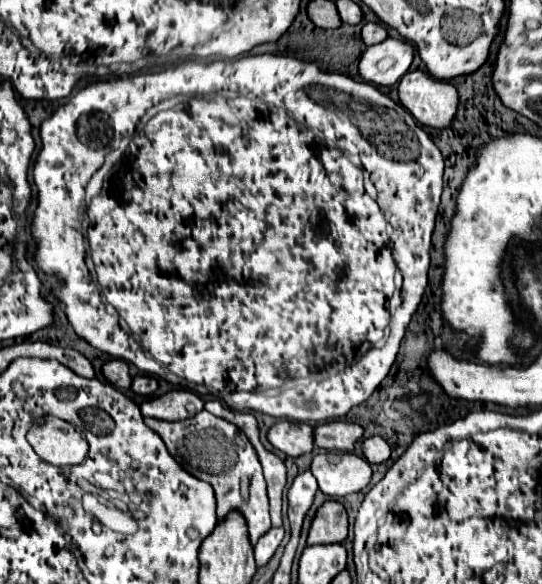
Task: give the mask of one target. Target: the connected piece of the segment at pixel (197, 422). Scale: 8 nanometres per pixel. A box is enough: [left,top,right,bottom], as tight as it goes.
[144,411,270,545]

